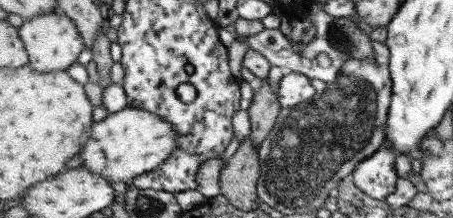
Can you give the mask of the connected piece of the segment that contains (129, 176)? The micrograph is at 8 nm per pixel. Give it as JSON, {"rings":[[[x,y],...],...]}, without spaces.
{"rings":[[[128,106],[118,112],[108,113],[106,117],[90,128],[87,136],[86,143],[83,144],[83,150],[79,154],[83,160],[82,165],[103,176],[106,180],[124,182],[128,185],[132,184],[137,176],[154,171],[162,163],[166,163],[179,143],[179,132],[170,120],[164,120],[162,116],[158,116],[154,112],[148,112],[147,109],[134,106]]]}

